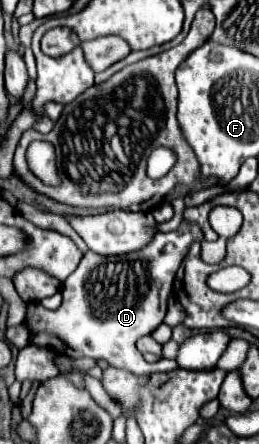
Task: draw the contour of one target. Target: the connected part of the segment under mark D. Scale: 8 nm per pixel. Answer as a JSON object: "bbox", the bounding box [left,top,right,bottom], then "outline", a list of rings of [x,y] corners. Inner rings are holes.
{"bbox":[27,220,203,374],"outline":[[[183,220],[177,230],[155,234],[147,246],[129,254],[101,256],[89,250],[73,276],[65,280],[61,288],[63,304],[57,310],[45,310],[41,304],[29,304],[27,324],[31,328],[31,342],[49,346],[65,356],[91,356],[93,360],[105,360],[111,366],[127,368],[133,374],[175,370],[178,364],[173,359],[145,362],[141,352],[137,352],[135,342],[163,322],[175,272],[189,252],[189,246],[203,239],[203,233],[195,222]]]}

